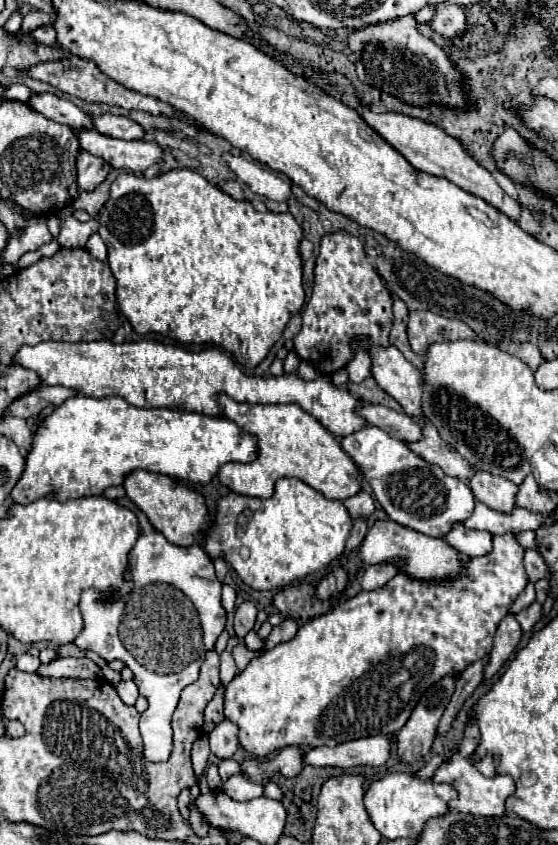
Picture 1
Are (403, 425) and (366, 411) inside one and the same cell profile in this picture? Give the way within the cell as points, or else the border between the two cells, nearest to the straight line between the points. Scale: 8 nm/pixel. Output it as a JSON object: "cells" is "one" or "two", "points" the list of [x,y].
{"cells":"one","points":[[385,422]]}

